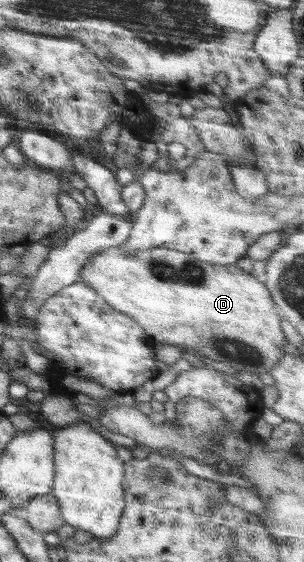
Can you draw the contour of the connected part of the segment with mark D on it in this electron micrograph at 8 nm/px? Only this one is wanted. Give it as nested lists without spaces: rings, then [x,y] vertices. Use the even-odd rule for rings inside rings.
[[[115,246],[91,257],[81,269],[78,279],[97,290],[97,295],[111,308],[133,318],[145,333],[149,333],[154,343],[181,346],[182,351],[195,349],[205,362],[219,361],[237,371],[262,375],[270,372],[269,369],[273,370],[285,353],[283,347],[287,341],[281,331],[280,312],[271,299],[269,290],[262,279],[255,278],[236,264],[212,264],[198,260],[193,254],[165,247],[151,247],[123,255],[123,247]]]

